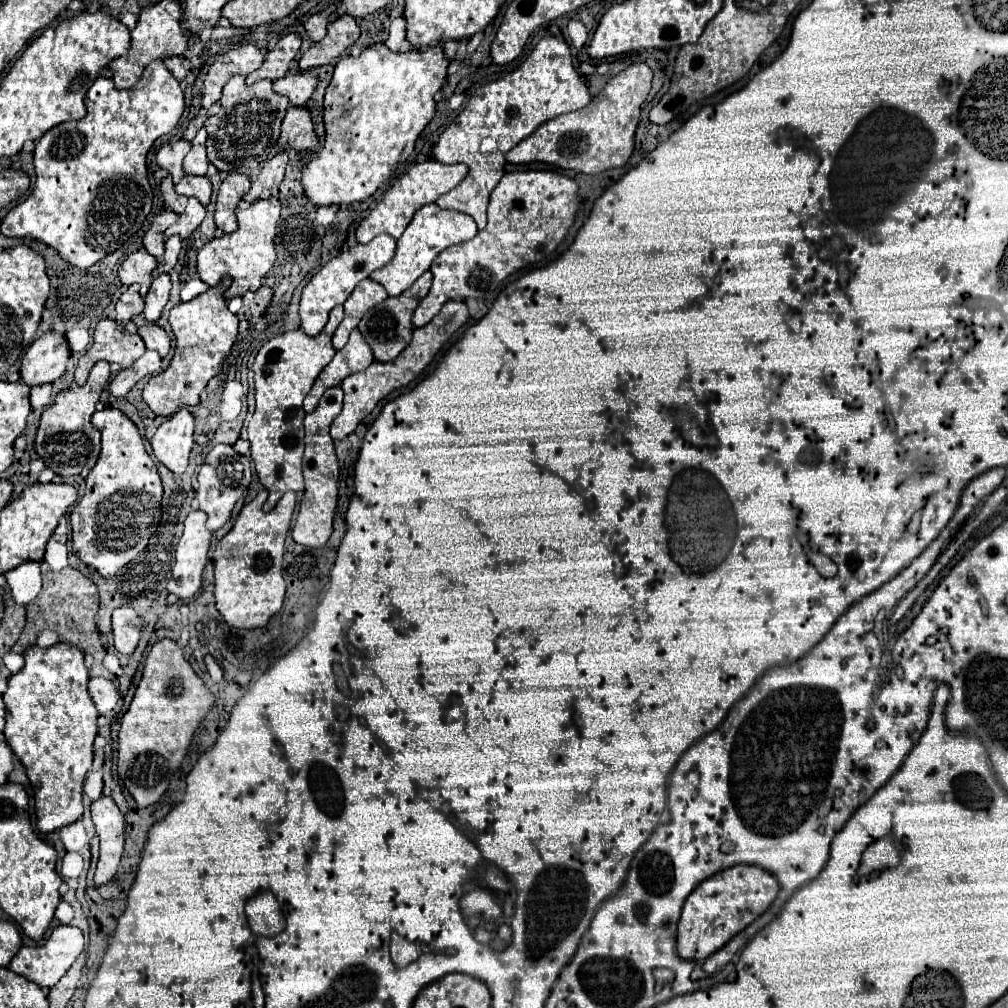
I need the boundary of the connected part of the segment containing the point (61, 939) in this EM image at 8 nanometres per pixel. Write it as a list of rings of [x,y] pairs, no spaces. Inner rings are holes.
[[[56,926],[48,938],[46,944],[42,946],[22,946],[18,950],[18,956],[14,956],[14,960],[10,962],[10,970],[26,976],[28,980],[32,980],[34,984],[42,986],[42,988],[52,988],[62,976],[64,972],[72,966],[72,962],[78,958],[78,954],[84,948],[84,936],[78,928],[74,926]]]

